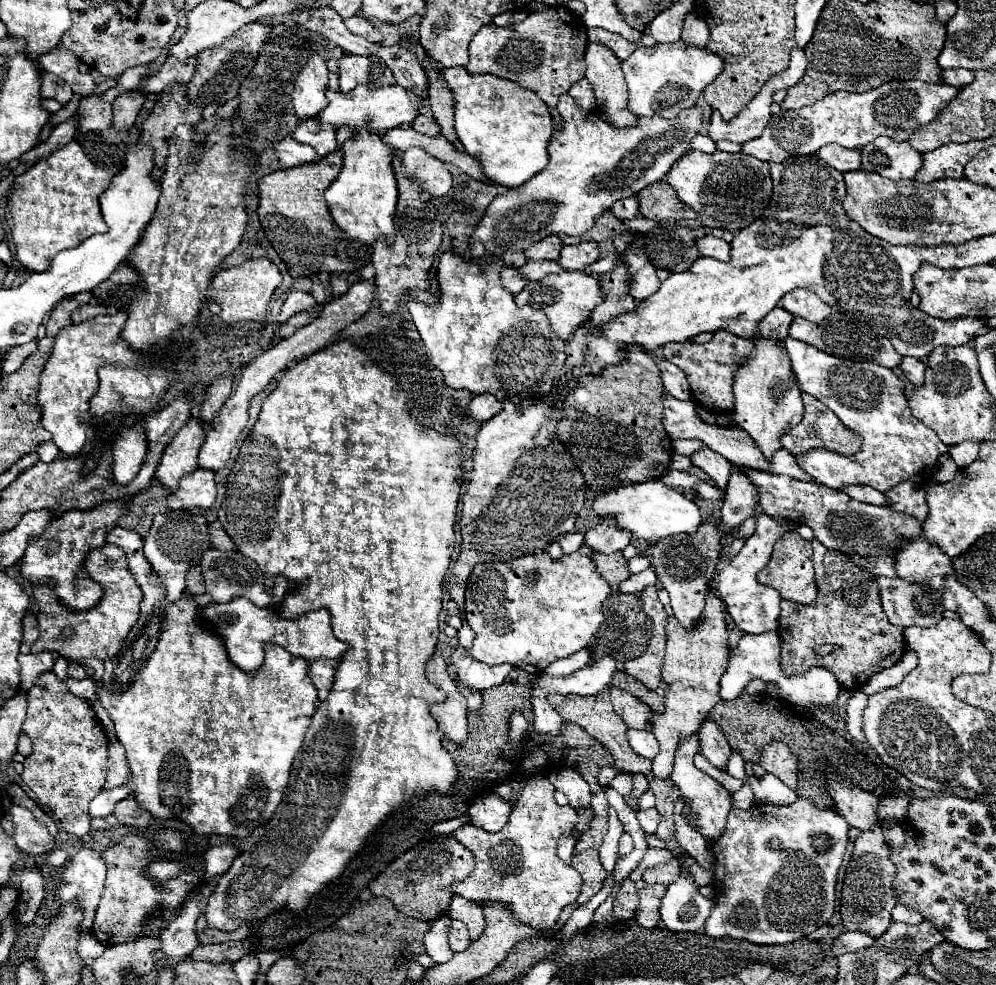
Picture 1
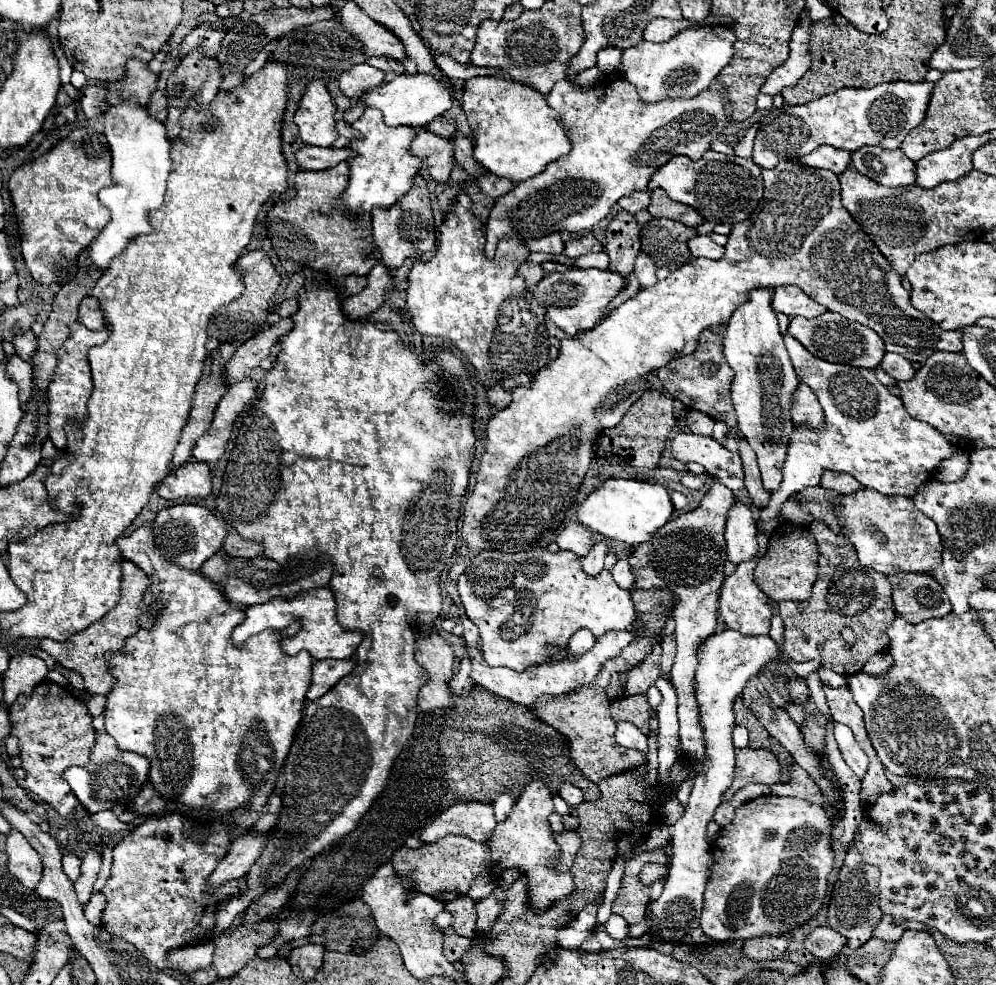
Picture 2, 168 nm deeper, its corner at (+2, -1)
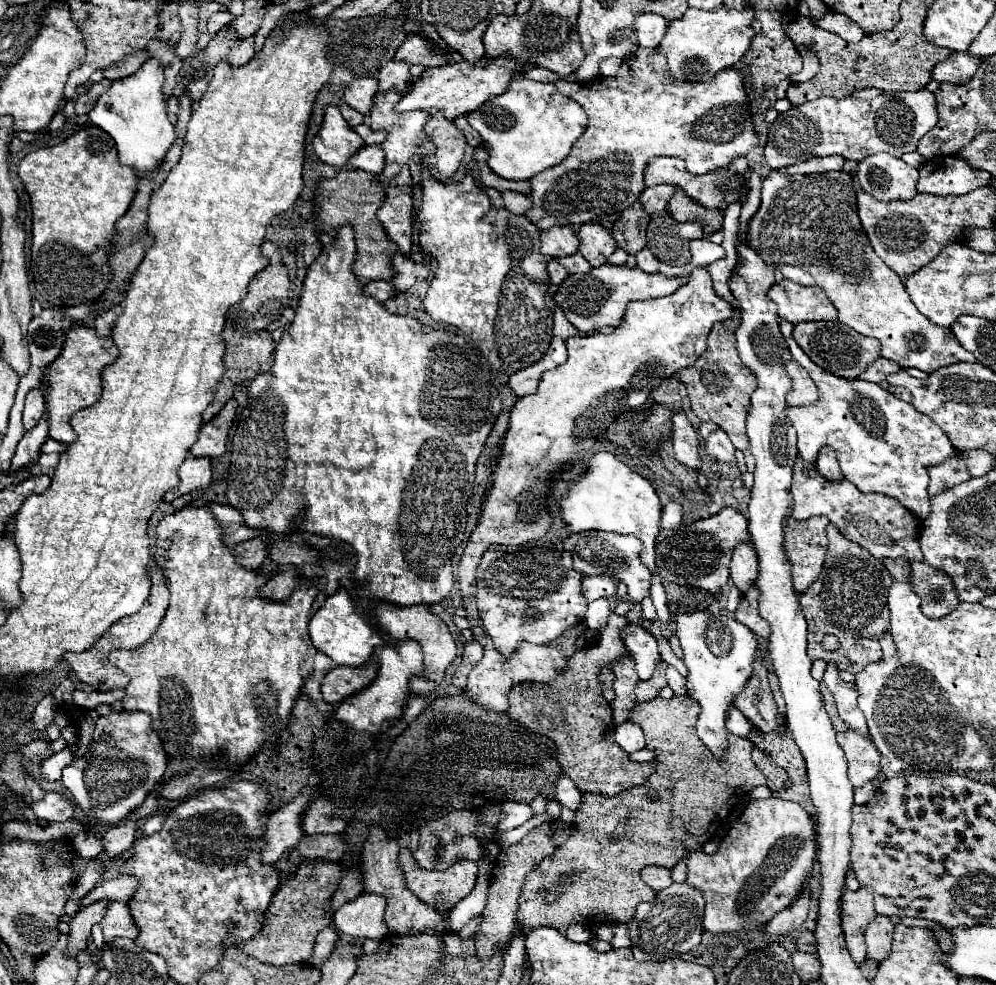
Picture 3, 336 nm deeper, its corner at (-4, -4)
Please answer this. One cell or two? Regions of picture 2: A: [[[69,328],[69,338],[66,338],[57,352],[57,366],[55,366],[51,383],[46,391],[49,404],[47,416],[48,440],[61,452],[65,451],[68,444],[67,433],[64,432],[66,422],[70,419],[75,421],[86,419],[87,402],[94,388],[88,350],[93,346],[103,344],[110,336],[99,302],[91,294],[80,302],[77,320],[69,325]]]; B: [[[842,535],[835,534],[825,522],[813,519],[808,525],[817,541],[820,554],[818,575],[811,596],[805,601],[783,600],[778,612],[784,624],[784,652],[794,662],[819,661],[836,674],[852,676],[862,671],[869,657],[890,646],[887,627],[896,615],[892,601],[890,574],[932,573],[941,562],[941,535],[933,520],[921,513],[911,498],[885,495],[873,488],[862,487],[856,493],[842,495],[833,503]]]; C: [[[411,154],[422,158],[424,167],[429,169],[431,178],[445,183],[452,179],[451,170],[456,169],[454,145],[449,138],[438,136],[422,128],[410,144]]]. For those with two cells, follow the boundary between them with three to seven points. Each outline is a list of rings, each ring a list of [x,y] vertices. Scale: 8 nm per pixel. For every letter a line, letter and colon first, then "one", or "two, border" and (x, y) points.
A: two, border (77, 321), (92, 330), (105, 327)
B: two, border (842, 535), (850, 542), (855, 550), (858, 561), (862, 565), (875, 569), (887, 577)
C: one

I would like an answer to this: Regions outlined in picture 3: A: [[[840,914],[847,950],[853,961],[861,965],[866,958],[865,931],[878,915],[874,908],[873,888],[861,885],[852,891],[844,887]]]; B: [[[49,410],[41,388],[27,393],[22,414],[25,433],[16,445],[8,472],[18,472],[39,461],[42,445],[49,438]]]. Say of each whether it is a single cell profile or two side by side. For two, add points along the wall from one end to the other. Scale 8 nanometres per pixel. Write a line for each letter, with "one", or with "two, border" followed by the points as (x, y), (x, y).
A: one
B: two, border (47, 409), (33, 426), (25, 430)

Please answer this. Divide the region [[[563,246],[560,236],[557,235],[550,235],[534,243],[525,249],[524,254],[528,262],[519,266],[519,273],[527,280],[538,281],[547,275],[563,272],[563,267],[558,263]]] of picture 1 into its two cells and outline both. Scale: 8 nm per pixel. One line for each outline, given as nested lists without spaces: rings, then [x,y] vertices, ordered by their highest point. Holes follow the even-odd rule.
[[[550,235],[542,241],[534,243],[531,247],[525,249],[525,257],[528,261],[552,260],[558,261],[561,248],[564,246],[560,236]]]
[[[536,260],[528,261],[525,265],[519,266],[518,270],[527,280],[538,281],[547,275],[561,273],[564,269],[558,261]]]

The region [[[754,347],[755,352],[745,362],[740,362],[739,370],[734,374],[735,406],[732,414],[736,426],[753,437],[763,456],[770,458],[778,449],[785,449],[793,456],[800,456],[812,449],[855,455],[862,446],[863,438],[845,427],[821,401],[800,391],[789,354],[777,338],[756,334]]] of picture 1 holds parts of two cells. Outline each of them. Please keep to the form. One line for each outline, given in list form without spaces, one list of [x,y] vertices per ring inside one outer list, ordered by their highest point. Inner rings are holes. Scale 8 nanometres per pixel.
[[[756,334],[754,347],[755,352],[745,362],[740,362],[739,370],[734,374],[735,406],[732,414],[736,426],[747,431],[763,452],[763,456],[770,458],[775,451],[782,449],[780,437],[800,423],[804,405],[802,392],[784,346],[778,343],[775,336],[765,338]]]
[[[802,392],[802,402],[804,405],[804,414],[799,424],[780,437],[781,447],[793,456],[808,453],[812,449],[825,449],[839,455],[853,456],[862,446],[863,438],[855,431],[845,427],[839,417],[831,412],[821,401]]]

